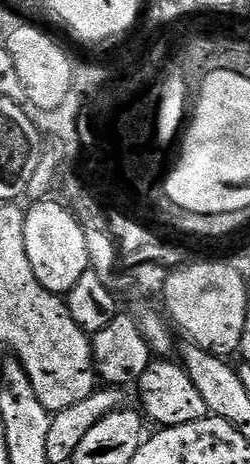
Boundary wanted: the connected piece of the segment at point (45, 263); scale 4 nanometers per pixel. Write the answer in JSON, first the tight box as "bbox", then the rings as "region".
{"bbox":[23,199,90,297],"region":[[[56,199],[41,200],[25,212],[23,242],[27,246],[27,262],[31,262],[35,278],[39,278],[48,292],[54,292],[57,296],[64,297],[75,286],[75,282],[79,282],[79,278],[90,271],[85,228],[69,208]]]}

